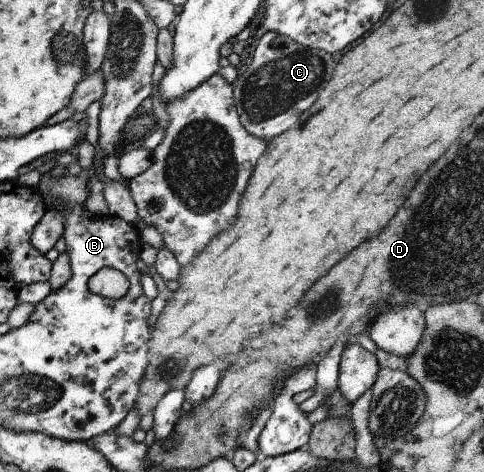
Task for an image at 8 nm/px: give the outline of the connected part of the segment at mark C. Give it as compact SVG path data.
M271 30L260 31L251 63L238 69L232 96L238 122L253 137L267 140L289 129L329 83L336 62L323 50L306 48Z

